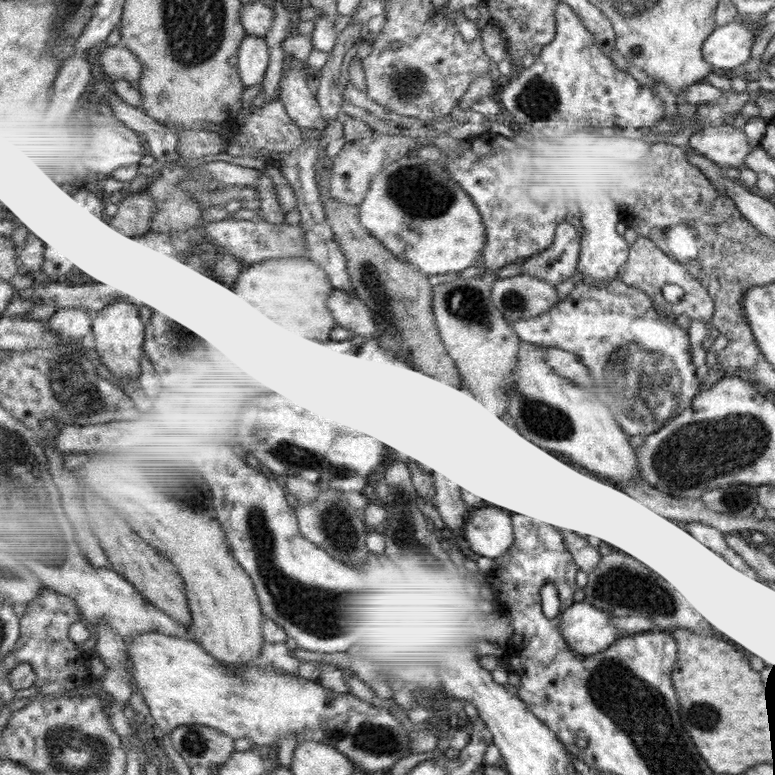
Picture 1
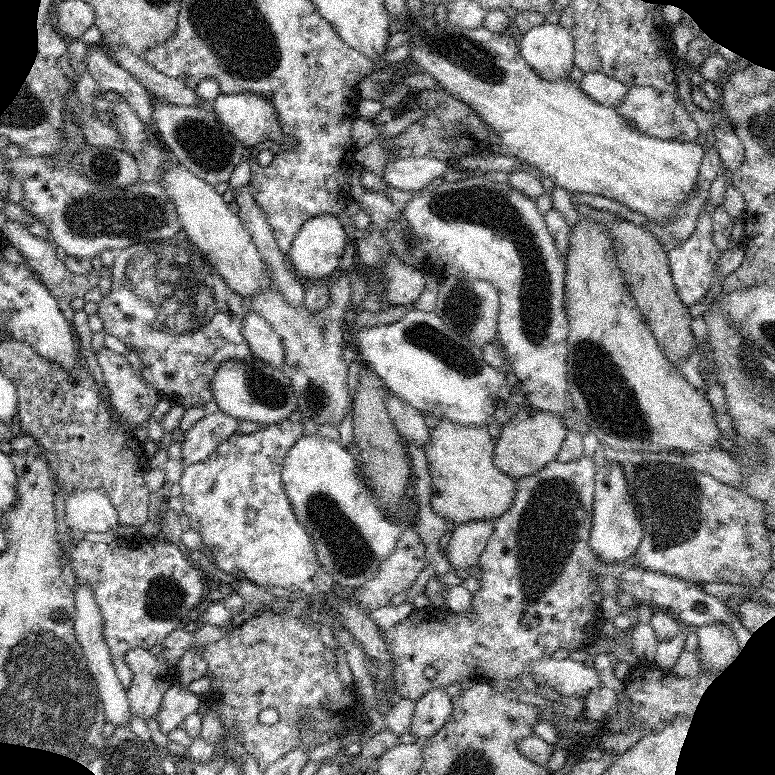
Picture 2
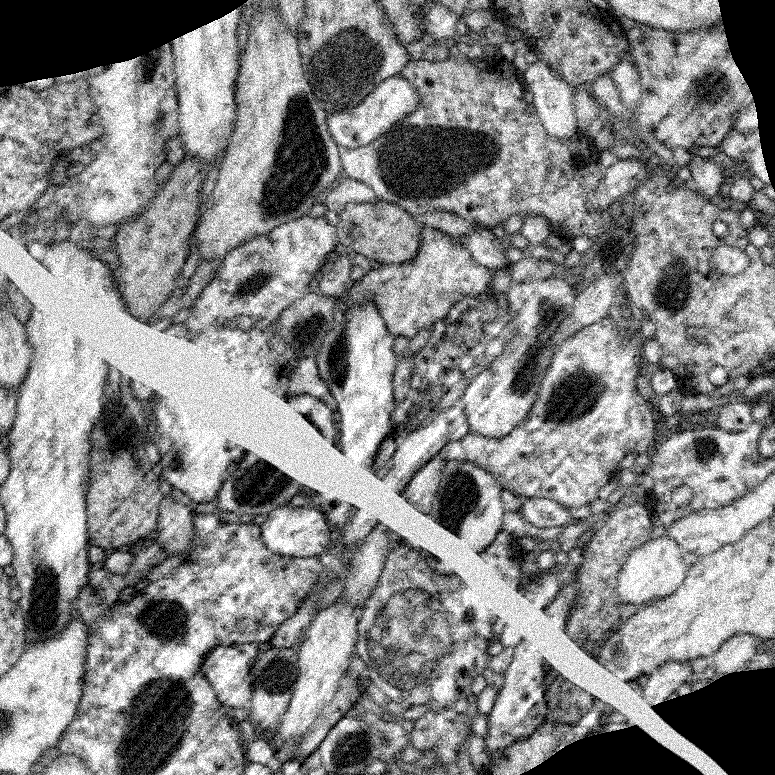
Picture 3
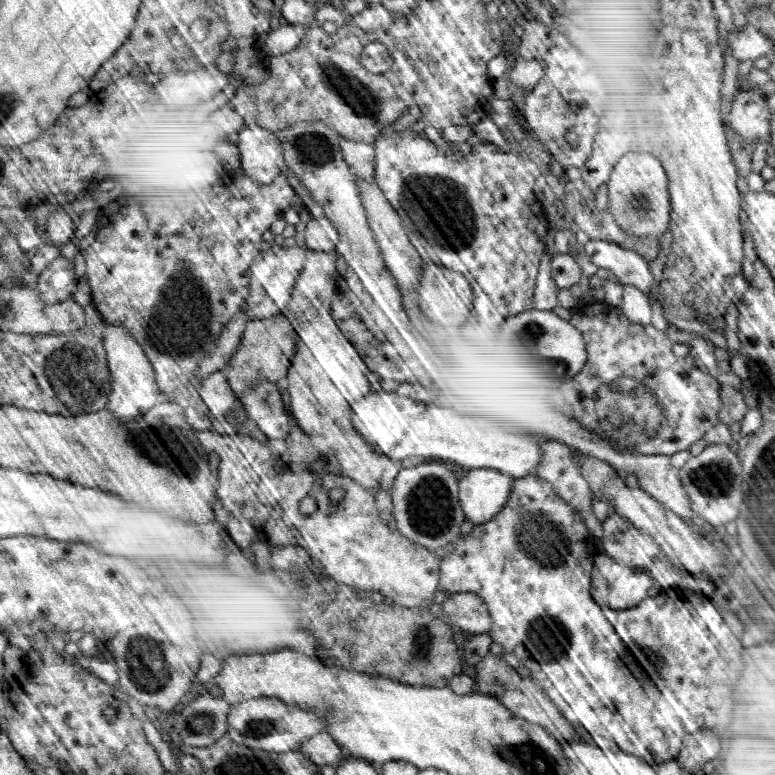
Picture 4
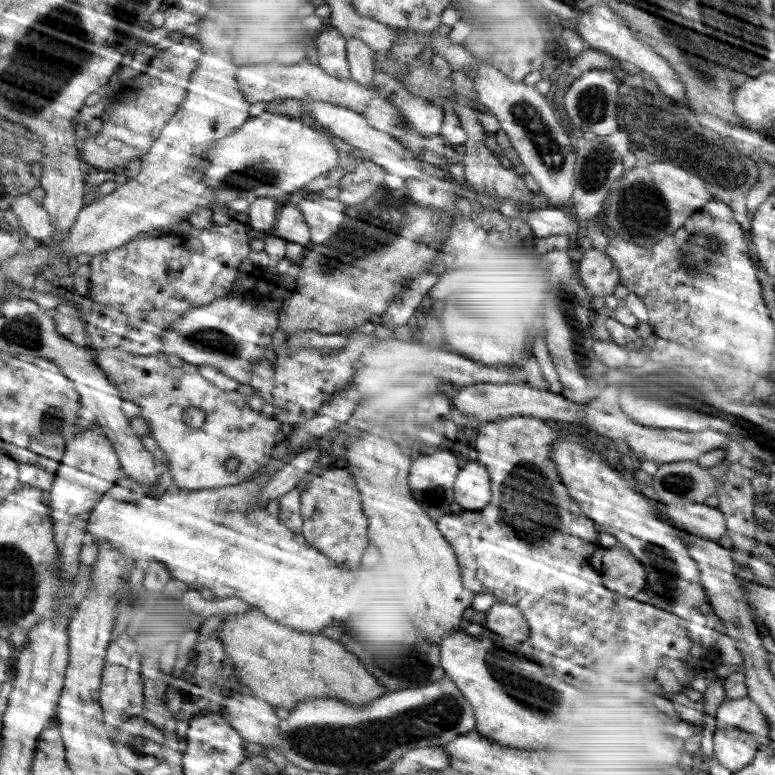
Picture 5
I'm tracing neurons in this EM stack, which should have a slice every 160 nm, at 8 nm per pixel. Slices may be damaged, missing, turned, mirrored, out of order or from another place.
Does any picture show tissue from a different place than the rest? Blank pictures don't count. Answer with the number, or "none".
none

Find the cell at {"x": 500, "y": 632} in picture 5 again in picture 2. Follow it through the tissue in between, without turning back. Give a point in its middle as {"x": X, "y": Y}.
{"x": 409, "y": 174}

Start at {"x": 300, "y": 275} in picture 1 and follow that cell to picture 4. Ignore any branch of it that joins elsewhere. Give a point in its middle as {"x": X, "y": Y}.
{"x": 328, "y": 375}

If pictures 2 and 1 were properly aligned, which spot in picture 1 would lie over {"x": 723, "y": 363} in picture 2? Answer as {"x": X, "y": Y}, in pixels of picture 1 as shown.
{"x": 67, "y": 535}

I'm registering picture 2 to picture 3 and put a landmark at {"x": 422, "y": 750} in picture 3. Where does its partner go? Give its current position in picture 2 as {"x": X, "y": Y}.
{"x": 69, "y": 243}

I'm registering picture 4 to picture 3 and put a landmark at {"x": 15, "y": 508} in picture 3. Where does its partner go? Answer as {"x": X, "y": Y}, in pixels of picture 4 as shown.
{"x": 394, "y": 749}

